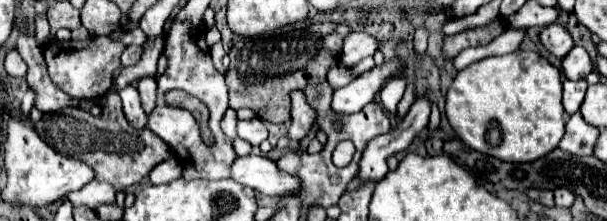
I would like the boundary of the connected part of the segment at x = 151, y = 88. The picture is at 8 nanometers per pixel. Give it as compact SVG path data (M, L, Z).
M143 77L139 79L137 83L137 91L141 95L141 101L143 101L143 109L147 113L151 113L157 105L157 83L151 79L151 77Z

